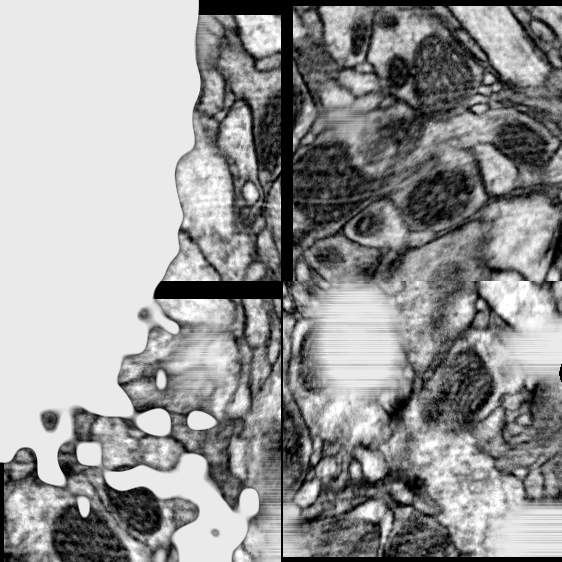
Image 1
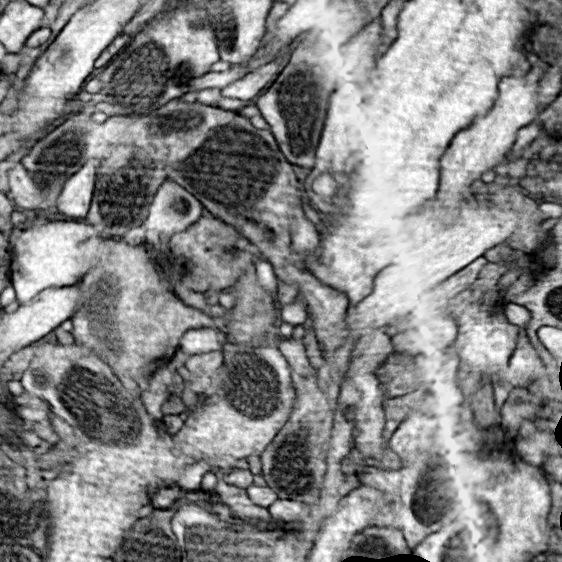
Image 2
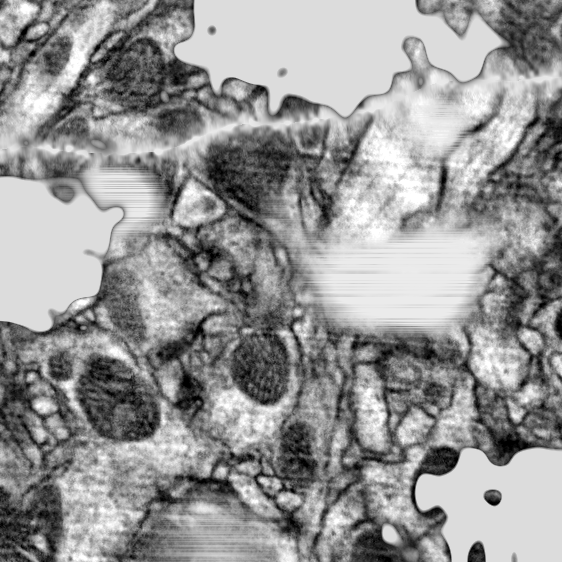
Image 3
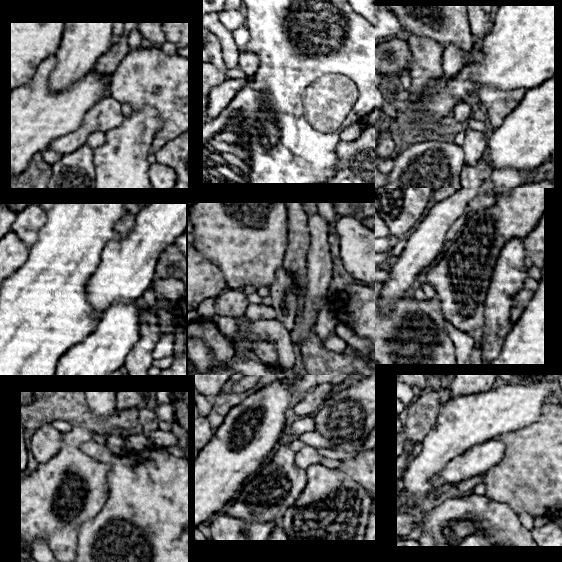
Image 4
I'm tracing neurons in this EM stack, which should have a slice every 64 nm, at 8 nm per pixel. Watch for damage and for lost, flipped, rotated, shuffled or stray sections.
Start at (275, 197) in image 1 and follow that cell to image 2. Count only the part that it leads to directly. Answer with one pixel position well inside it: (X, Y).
(233, 169)

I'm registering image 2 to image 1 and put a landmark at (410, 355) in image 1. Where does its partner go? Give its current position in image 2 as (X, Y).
(144, 381)

